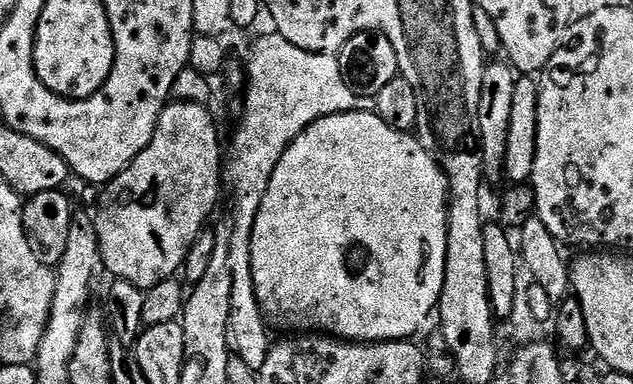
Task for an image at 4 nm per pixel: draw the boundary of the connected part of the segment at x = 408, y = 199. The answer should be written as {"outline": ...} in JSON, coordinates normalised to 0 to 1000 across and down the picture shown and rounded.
{"outline":[[[545,289],[540,299],[515,299],[512,310],[502,310],[499,320],[476,344],[453,383],[453,393],[444,409],[438,440],[431,440],[431,461],[425,471],[425,492],[419,492],[419,513],[412,523],[412,544],[406,555],[406,576],[400,586],[400,737],[406,763],[406,784],[412,794],[417,823],[423,833],[442,831],[447,841],[466,841],[466,862],[472,867],[509,867],[532,883],[547,883],[564,893],[607,893],[611,883],[640,883],[648,885],[675,841],[675,828],[682,828],[684,813],[692,802],[694,776],[698,768],[698,742],[703,732],[705,690],[705,612],[701,563],[708,557],[709,497],[703,484],[701,458],[697,453],[697,435],[686,414],[682,396],[675,393],[662,372],[654,349],[641,341],[629,341],[626,331],[616,331],[602,302],[591,289]]]}

